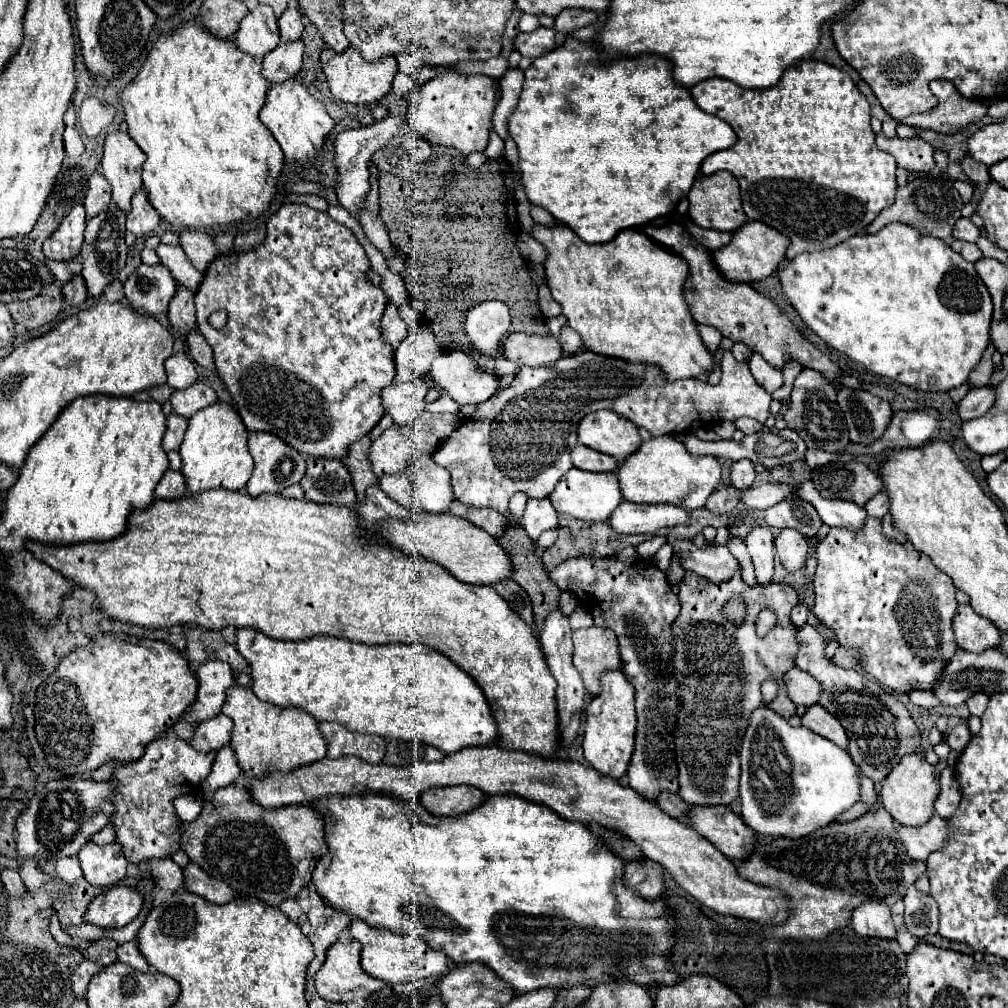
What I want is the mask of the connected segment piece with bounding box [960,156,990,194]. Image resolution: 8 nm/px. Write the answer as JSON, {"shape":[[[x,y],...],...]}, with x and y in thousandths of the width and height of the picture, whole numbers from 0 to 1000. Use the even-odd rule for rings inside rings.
{"shape":[[[962,155],[957,156],[952,164],[954,169],[956,169],[956,173],[964,179],[964,183],[968,183],[968,192],[976,190],[978,185],[980,185],[980,181],[982,181],[982,173],[980,173],[978,165],[972,163],[972,161],[968,161]]]}

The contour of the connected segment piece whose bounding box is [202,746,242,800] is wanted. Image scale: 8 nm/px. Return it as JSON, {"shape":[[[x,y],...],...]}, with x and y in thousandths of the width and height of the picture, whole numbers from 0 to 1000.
{"shape":[[[226,740],[220,742],[220,744],[214,748],[214,752],[212,752],[210,766],[208,766],[206,772],[200,776],[202,794],[208,794],[216,782],[224,782],[224,780],[232,778],[238,766],[240,766],[240,764],[236,762],[236,756],[234,756],[232,746],[230,746]]]}

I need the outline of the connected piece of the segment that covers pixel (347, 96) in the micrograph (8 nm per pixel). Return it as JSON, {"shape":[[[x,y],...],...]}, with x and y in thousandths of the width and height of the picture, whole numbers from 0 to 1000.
{"shape":[[[347,46],[339,54],[333,54],[331,50],[323,48],[319,52],[319,67],[321,67],[329,95],[337,101],[349,101],[349,103],[375,103],[387,91],[389,79],[395,71],[391,56],[383,56],[383,60],[379,60],[379,62],[367,63],[367,62],[359,60],[357,52],[351,46]]]}

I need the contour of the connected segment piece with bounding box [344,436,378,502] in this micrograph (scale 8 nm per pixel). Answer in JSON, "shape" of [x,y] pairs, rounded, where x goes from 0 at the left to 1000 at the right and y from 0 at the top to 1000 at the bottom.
{"shape":[[[361,433],[351,442],[347,442],[345,452],[341,454],[341,460],[343,460],[343,464],[345,464],[347,472],[349,472],[351,486],[355,490],[355,498],[361,496],[363,484],[367,484],[369,480],[375,478],[375,472],[369,468],[369,460],[365,456],[367,440],[369,440],[369,437],[365,433]]]}

